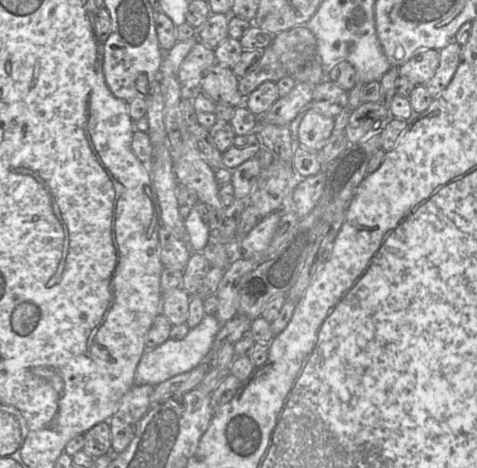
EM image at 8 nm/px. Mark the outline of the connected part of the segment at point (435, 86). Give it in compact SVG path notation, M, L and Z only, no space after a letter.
M454 40L439 50L439 65L434 76L424 85L429 95L434 99L452 81L460 64L461 46Z

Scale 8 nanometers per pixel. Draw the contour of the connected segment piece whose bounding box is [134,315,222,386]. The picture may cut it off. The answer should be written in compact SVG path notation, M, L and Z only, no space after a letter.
M205 315L197 326L189 329L188 334L182 340L169 338L156 348L147 349L137 365L134 385L156 386L197 367L206 359L221 326L222 323L218 321L216 316Z

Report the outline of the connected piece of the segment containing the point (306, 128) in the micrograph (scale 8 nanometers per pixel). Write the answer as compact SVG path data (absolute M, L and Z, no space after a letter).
M309 109L305 112L299 128L298 143L307 150L319 151L331 136L334 119Z

